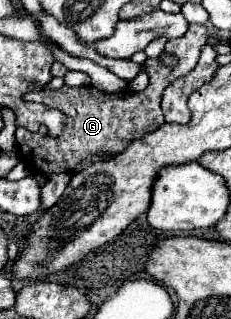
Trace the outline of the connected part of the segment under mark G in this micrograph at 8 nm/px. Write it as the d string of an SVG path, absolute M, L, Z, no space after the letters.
M190 25L188 31L178 37L170 39L166 43L166 53L176 55L180 61L176 67L164 67L160 59L148 59L148 73L150 73L150 83L144 91L134 93L134 91L122 91L122 93L104 93L98 91L92 85L84 87L68 87L64 85L62 89L56 91L32 91L24 95L24 101L32 103L44 103L52 109L60 109L68 115L68 129L64 129L64 135L56 139L48 139L44 131L32 133L28 129L18 129L16 131L16 143L20 153L24 155L24 161L30 171L38 171L46 177L54 173L66 173L72 175L76 171L76 165L80 165L84 159L92 155L118 155L122 153L132 141L144 137L146 133L158 129L158 125L164 125L162 109L160 109L160 99L162 91L174 83L176 79L188 75L200 57L202 45L210 39L208 27L206 25Z

